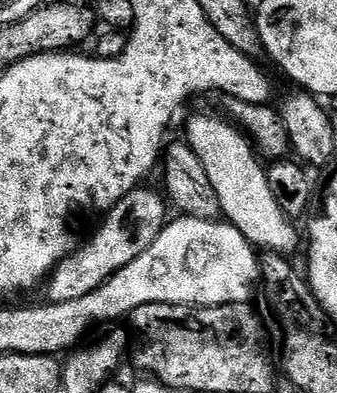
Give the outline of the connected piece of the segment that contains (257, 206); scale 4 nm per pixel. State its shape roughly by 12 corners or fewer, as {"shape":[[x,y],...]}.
{"shape":[[196,114],[188,147],[220,213],[264,252],[302,234],[270,192],[268,171],[231,121]]}

